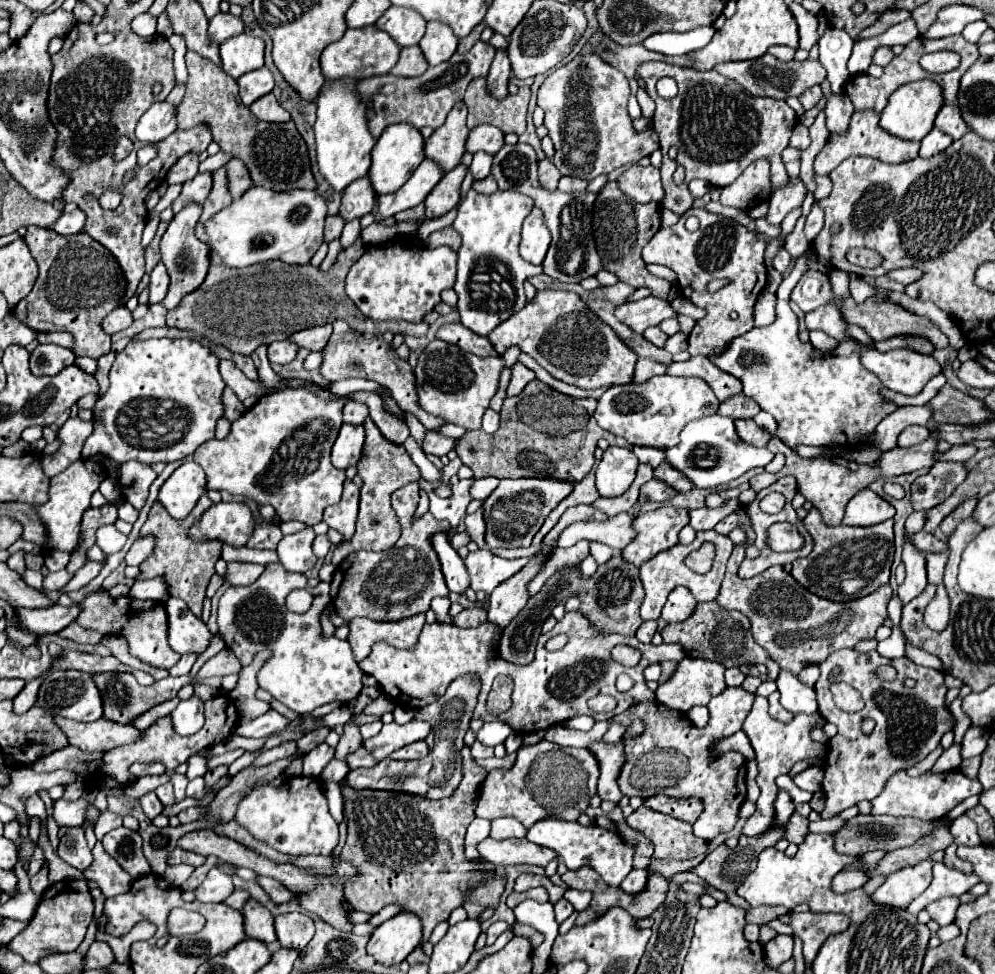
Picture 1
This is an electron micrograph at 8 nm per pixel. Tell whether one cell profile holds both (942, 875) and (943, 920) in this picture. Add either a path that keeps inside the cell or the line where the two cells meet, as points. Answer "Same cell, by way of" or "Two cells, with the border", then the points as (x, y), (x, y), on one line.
Two cells, with the border (926, 908), (929, 904), (931, 904), (931, 902), (940, 900), (941, 898), (959, 897)

